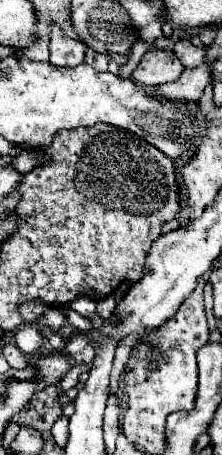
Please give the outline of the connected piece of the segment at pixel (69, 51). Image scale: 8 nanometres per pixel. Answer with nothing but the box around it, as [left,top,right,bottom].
[50,23,86,67]

